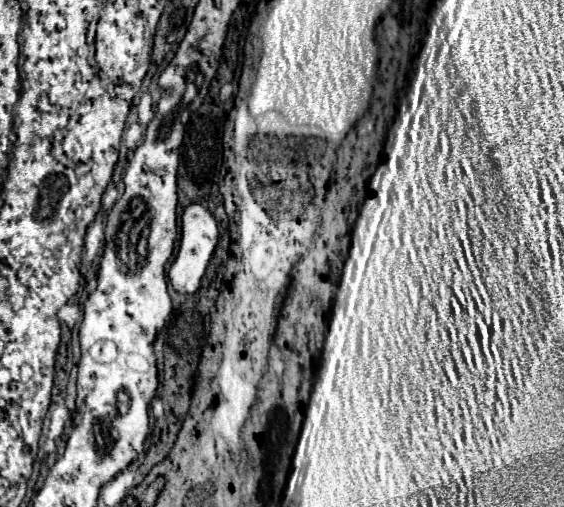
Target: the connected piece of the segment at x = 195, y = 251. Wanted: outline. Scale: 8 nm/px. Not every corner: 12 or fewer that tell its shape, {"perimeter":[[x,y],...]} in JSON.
{"perimeter":[[200,203],[182,213],[180,251],[168,271],[196,293],[218,245],[218,223]]}

